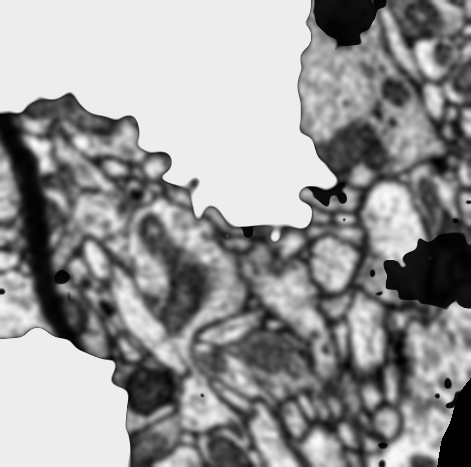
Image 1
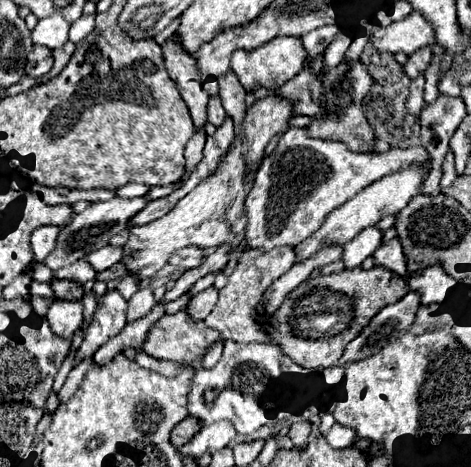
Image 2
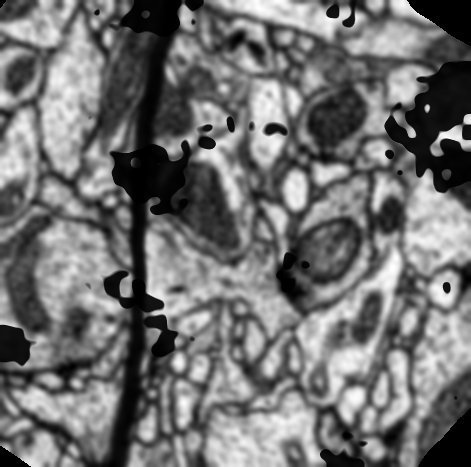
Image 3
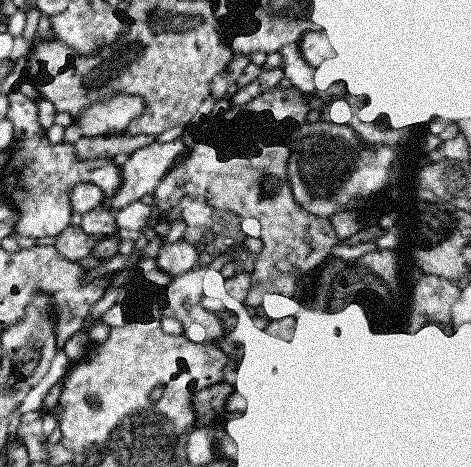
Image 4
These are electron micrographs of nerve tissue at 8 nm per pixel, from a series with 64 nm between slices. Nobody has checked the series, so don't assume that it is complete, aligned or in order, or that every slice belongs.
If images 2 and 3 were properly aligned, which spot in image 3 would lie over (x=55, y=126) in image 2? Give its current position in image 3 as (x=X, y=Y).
(x=35, y=316)

